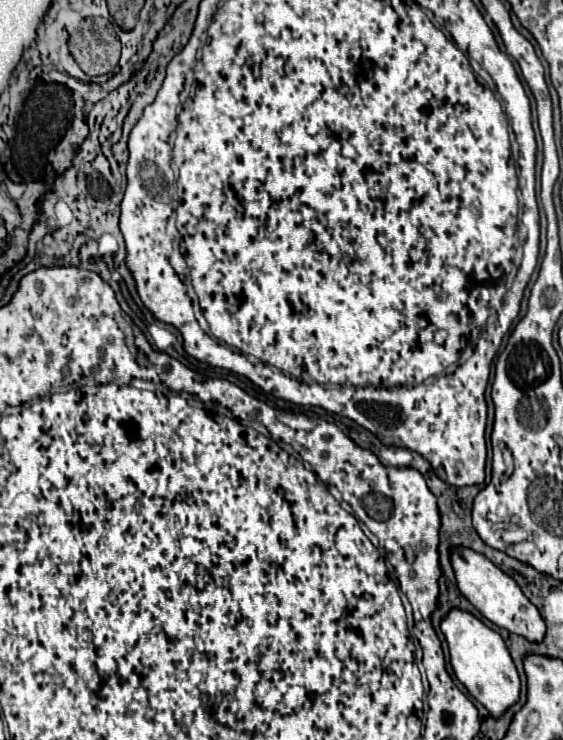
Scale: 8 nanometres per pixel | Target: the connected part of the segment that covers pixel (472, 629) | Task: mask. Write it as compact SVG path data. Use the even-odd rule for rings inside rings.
M458 607L450 609L442 619L440 629L448 641L450 649L450 665L458 681L468 689L468 693L480 701L494 717L500 717L510 705L518 701L520 695L520 679L518 671L510 659L510 653L502 641L502 637L484 625L478 617Z

